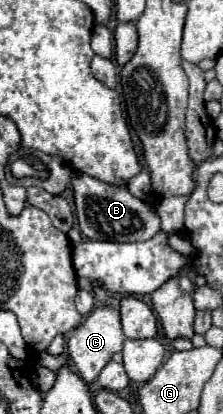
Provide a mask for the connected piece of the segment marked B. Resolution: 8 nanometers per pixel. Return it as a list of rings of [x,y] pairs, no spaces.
[[[74,174],[72,190],[76,198],[76,216],[80,230],[90,240],[110,240],[110,242],[138,242],[150,240],[160,232],[160,220],[156,212],[148,208],[146,202],[134,198],[126,186],[104,184],[88,174]]]

